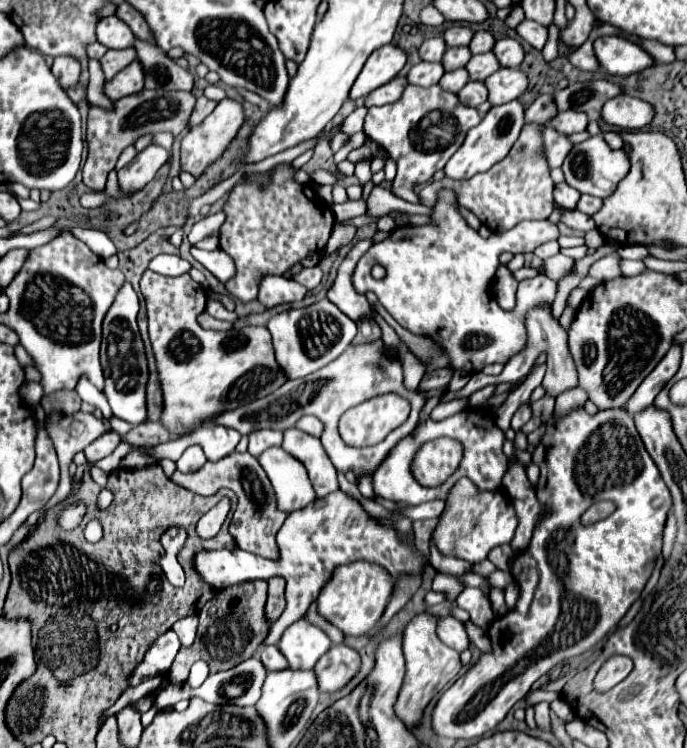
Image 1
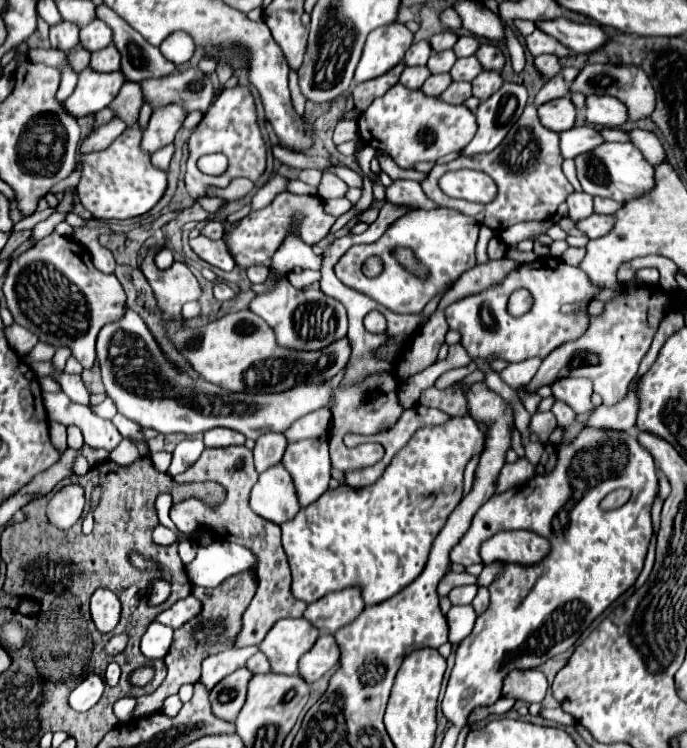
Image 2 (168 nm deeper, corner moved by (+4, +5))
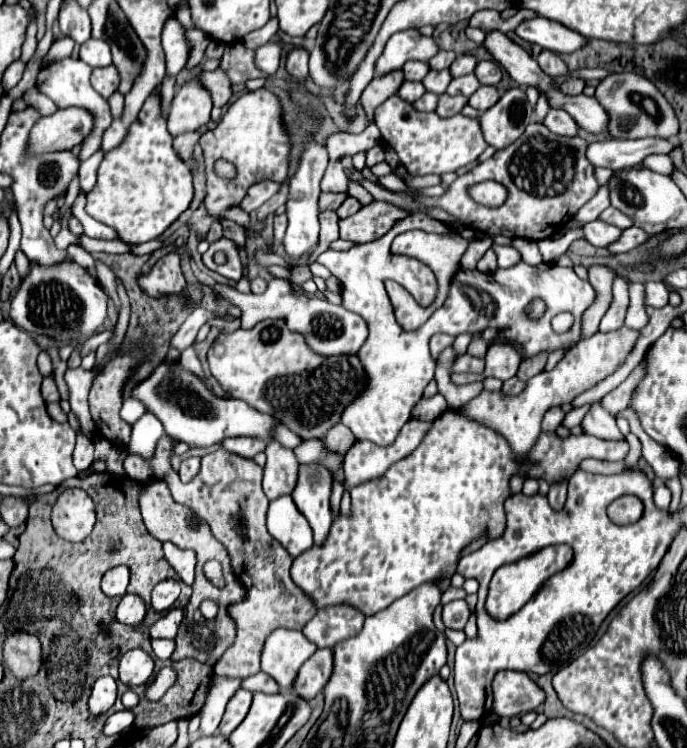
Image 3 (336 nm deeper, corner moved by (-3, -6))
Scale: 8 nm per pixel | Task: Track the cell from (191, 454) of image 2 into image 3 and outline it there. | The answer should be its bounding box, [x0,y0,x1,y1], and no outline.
[179,457,201,483]

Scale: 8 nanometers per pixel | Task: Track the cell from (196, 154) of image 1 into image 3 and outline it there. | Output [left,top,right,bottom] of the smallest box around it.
[201,87,291,223]

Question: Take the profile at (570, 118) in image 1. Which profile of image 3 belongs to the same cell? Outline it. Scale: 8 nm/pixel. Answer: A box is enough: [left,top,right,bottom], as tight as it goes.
[543,109,579,137]

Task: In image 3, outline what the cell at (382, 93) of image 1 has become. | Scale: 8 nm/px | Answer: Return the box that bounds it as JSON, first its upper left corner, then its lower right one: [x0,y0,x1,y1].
[361,71,403,117]

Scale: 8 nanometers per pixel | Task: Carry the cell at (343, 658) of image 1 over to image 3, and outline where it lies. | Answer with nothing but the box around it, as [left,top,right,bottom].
[293,649,333,701]

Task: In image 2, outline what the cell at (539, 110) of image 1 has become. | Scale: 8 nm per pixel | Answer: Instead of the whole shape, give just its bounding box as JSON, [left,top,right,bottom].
[534,74,568,106]

